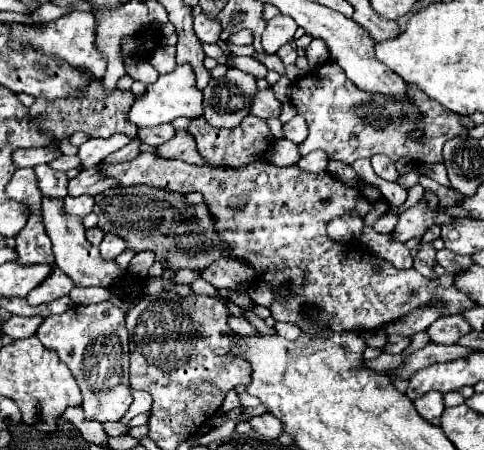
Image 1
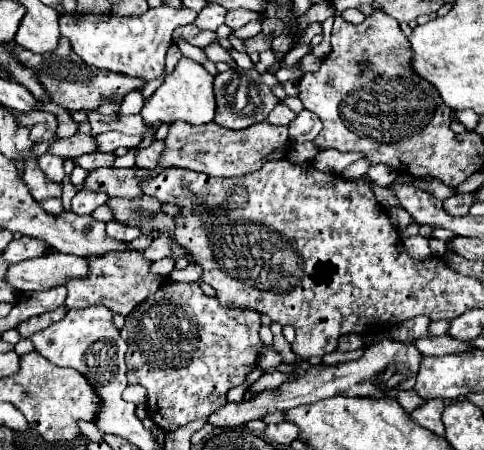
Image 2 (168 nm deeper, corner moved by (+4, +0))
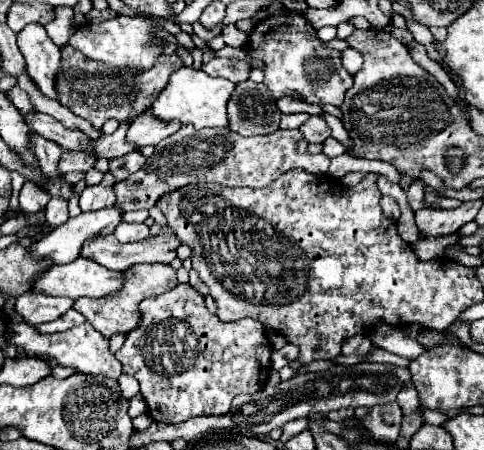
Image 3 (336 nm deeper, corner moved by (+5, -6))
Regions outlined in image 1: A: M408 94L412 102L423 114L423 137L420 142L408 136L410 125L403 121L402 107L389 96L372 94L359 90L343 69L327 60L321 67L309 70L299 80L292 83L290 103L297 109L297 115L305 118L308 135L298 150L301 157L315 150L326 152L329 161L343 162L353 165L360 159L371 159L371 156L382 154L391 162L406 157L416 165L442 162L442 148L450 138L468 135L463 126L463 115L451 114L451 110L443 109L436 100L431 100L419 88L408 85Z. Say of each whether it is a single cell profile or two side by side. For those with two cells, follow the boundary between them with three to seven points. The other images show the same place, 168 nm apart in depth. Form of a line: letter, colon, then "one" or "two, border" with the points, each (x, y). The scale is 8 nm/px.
A: one

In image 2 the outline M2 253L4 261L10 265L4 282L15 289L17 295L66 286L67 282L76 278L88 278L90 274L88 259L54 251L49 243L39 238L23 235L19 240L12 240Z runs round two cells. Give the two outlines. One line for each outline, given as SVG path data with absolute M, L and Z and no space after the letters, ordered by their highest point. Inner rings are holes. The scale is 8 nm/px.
M23 235L19 240L12 240L12 242L2 250L2 253L4 261L7 261L10 265L16 262L22 262L22 260L40 258L53 251L52 246L42 241L42 239Z
M53 251L40 258L10 264L4 282L19 295L66 286L73 279L88 278L89 274L88 259Z

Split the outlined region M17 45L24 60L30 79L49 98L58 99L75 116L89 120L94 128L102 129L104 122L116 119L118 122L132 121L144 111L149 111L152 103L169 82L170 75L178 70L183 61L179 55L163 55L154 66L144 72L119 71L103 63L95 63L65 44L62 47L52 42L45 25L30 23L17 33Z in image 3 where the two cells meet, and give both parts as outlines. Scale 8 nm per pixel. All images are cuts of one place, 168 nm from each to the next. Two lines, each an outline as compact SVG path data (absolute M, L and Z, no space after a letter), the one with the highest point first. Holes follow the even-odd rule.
M30 23L17 33L17 45L30 79L49 98L57 99L56 73L61 69L61 47L52 42L45 25Z
M65 44L61 47L61 69L56 73L55 90L57 99L69 108L75 116L89 120L94 128L102 129L104 122L116 119L118 122L132 121L144 111L149 111L152 103L169 82L170 75L183 65L179 55L163 55L154 66L144 72L119 71L103 63L95 63Z

